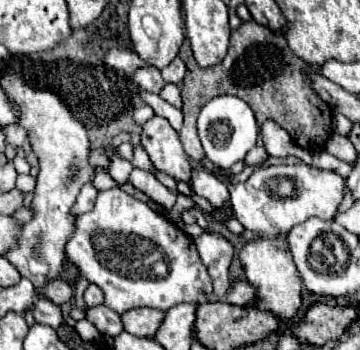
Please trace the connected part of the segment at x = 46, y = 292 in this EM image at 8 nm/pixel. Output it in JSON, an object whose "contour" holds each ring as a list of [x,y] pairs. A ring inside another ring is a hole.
{"contour":[[[54,279],[54,281],[48,281],[46,285],[42,285],[42,289],[38,289],[38,295],[54,301],[56,305],[62,305],[62,303],[70,301],[72,287],[64,279]]]}

